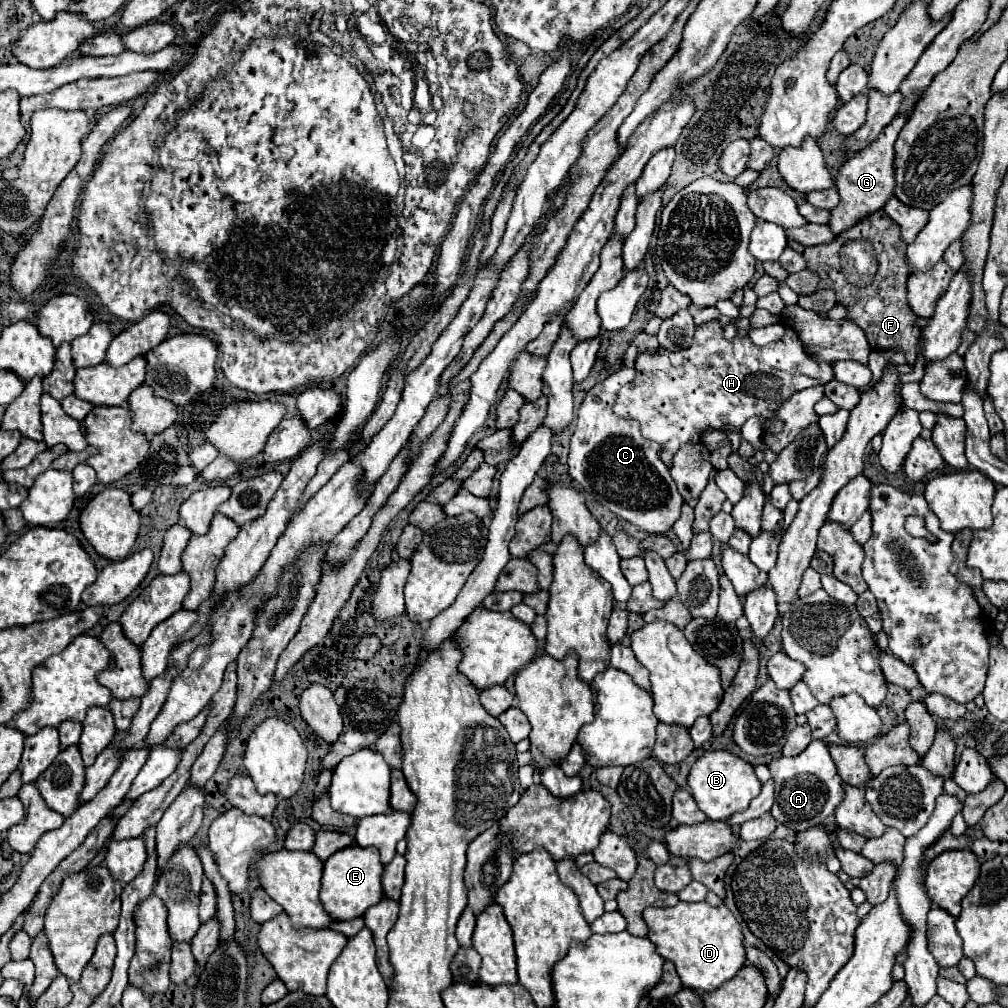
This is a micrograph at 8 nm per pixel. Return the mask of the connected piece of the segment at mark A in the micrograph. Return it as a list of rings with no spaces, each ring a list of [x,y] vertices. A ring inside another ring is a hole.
[[[813,739],[809,747],[795,757],[773,759],[769,769],[775,779],[775,803],[771,807],[771,815],[777,823],[793,831],[821,825],[843,801],[843,779],[835,769],[825,739]]]

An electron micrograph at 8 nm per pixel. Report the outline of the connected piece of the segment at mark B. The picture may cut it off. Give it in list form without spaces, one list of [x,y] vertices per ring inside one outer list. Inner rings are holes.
[[[707,751],[691,767],[687,783],[691,787],[691,793],[693,793],[699,809],[711,821],[725,821],[733,813],[741,813],[761,793],[761,781],[757,779],[753,765],[749,765],[747,761],[743,761],[741,757],[737,757],[729,751]]]

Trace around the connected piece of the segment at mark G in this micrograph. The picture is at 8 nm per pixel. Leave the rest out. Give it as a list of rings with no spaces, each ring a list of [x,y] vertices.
[[[909,113],[905,115],[897,115],[887,127],[883,127],[883,131],[879,133],[879,137],[867,145],[865,149],[857,151],[849,161],[845,161],[839,169],[839,175],[835,179],[835,187],[839,191],[841,203],[831,211],[831,229],[839,235],[841,231],[853,227],[859,219],[867,217],[869,213],[881,209],[887,199],[893,195],[895,191],[895,169],[893,169],[893,161],[895,161],[895,141],[899,137],[899,131],[903,129],[903,125],[907,123]]]

